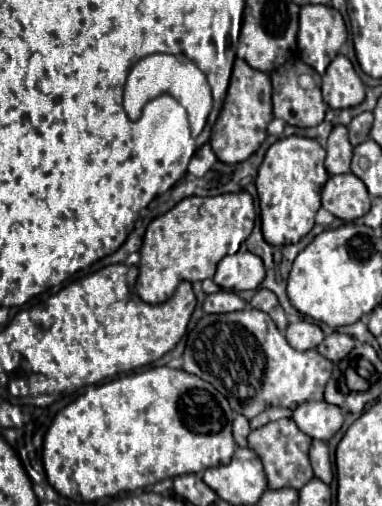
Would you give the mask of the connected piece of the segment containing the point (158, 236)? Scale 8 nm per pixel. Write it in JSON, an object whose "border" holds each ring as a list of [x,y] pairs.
{"border":[[[224,193],[216,197],[186,197],[168,213],[156,217],[144,235],[140,249],[140,275],[136,291],[146,303],[168,301],[180,281],[212,279],[222,257],[236,253],[254,227],[256,211],[250,193]]]}

